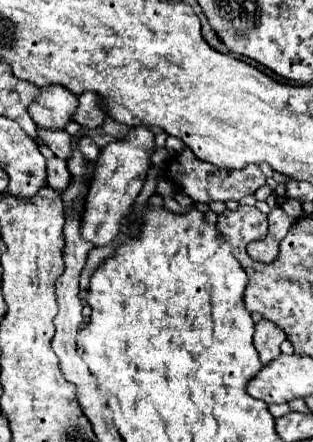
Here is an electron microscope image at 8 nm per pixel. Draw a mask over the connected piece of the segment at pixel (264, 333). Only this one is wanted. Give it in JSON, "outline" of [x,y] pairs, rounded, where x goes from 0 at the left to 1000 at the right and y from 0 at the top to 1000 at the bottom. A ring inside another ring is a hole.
{"outline":[[[831,722],[818,731],[818,749],[812,749],[812,785],[831,803],[837,826],[863,821],[869,812],[882,812],[895,803],[895,776],[914,767],[914,753],[882,740],[869,726],[856,722]]]}

